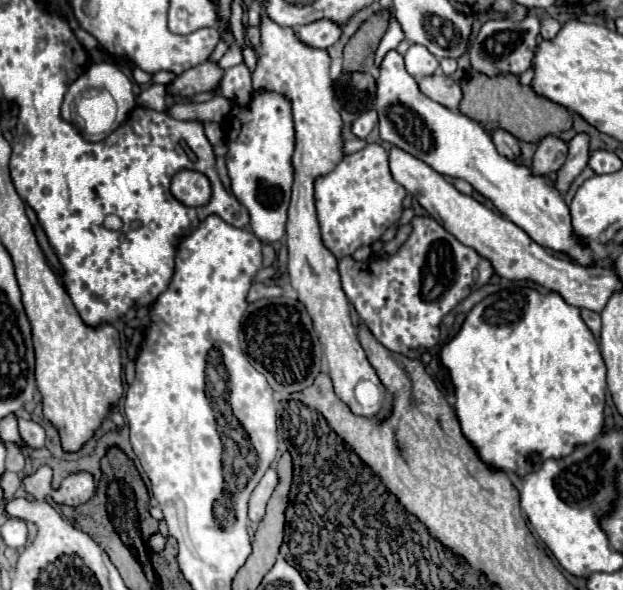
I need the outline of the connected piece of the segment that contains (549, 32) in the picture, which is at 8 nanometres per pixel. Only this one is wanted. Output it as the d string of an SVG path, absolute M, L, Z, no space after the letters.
M542 17L542 31L540 31L542 39L554 39L558 35L558 31L560 31L560 23L556 19Z

